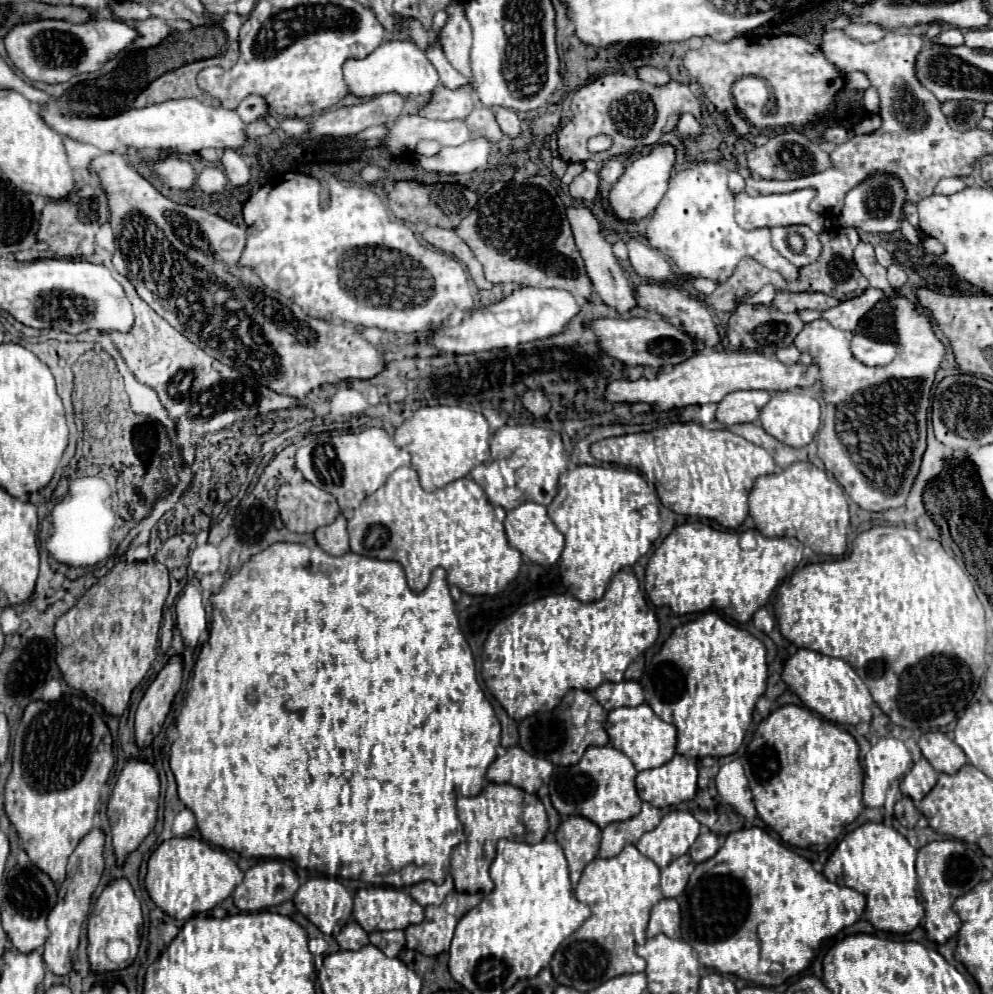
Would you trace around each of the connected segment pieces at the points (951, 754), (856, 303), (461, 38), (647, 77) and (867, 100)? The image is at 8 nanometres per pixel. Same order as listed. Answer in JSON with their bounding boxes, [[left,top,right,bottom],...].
[[918,731,968,775],[800,295,870,331],[440,3,472,77],[638,67,672,85],[864,87,878,113]]

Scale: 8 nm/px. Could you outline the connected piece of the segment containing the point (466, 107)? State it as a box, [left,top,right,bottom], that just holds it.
[418,85,476,121]

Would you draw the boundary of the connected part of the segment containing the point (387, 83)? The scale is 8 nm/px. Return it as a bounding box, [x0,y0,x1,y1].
[344,41,438,97]

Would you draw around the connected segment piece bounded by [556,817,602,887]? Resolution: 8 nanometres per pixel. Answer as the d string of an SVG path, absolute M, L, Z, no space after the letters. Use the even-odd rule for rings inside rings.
M586 817L562 819L562 823L556 831L556 841L562 845L562 849L566 853L570 879L572 879L574 887L576 887L584 867L592 859L596 859L600 839L602 839L602 831L592 821L586 821Z

